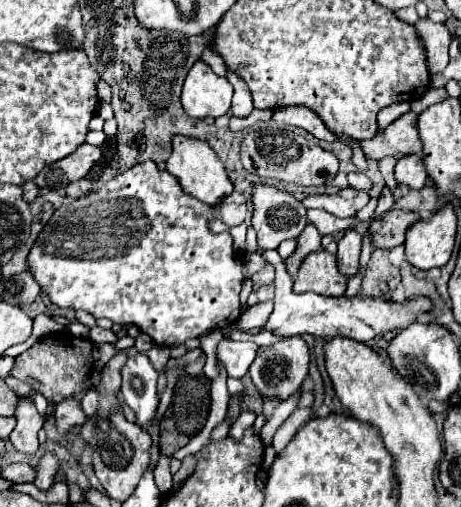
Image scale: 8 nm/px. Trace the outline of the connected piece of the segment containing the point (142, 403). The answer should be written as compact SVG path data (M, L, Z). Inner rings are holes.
M146 356L128 358L120 370L122 374L122 398L136 414L136 424L146 426L158 414L158 372Z

